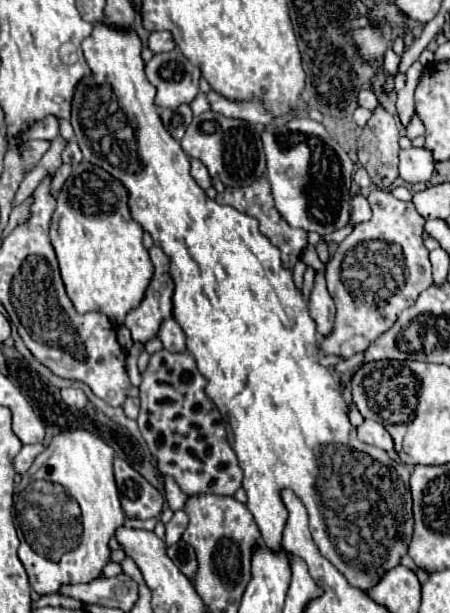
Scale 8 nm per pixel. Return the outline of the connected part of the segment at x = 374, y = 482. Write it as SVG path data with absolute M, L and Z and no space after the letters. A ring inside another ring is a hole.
M96 23L96 29L92 33L92 37L88 37L82 43L82 51L84 51L84 59L92 69L92 77L84 77L78 87L76 87L76 95L72 99L72 127L76 133L76 141L82 149L82 155L86 161L104 167L110 175L114 175L116 179L120 179L124 183L124 187L128 187L130 193L130 211L132 211L132 219L136 219L144 231L148 231L154 239L154 245L158 245L168 257L170 257L170 275L174 279L174 319L180 323L180 327L186 333L186 347L188 351L194 355L196 365L200 369L200 373L208 379L206 385L206 395L216 403L216 407L222 411L224 421L226 421L226 431L228 431L228 441L234 449L234 453L238 455L240 467L244 471L244 489L248 495L246 507L250 509L250 513L256 519L256 525L262 533L262 539L266 543L268 549L272 551L280 551L282 549L282 531L288 519L288 511L282 503L282 489L292 489L298 499L304 503L304 507L308 509L310 515L310 533L314 543L318 545L318 551L346 577L348 585L352 585L354 589L360 589L362 593L370 593L374 589L374 585L380 581L380 577L388 571L394 569L396 565L400 565L402 555L406 555L412 533L414 533L414 517L412 517L412 497L410 497L410 471L406 465L396 463L394 459L388 457L386 451L374 447L374 445L366 445L356 437L356 427L350 425L348 415L346 415L346 403L340 395L338 389L338 381L336 377L330 373L328 367L320 365L320 349L316 343L316 325L312 323L312 317L308 315L308 303L302 297L302 293L296 289L294 281L292 281L292 271L282 267L280 261L280 251L276 251L276 247L272 247L272 243L268 243L268 239L264 239L264 235L260 235L258 231L258 223L254 217L240 213L238 209L230 207L230 205L220 205L214 199L208 199L204 189L198 187L198 183L192 179L190 171L188 171L188 155L182 151L180 143L164 129L160 115L156 113L156 105L154 105L154 95L156 95L156 87L152 87L144 75L144 61L140 57L142 51L142 43L136 35L136 31L128 31L128 33L120 33L114 29L108 29L102 23Z

